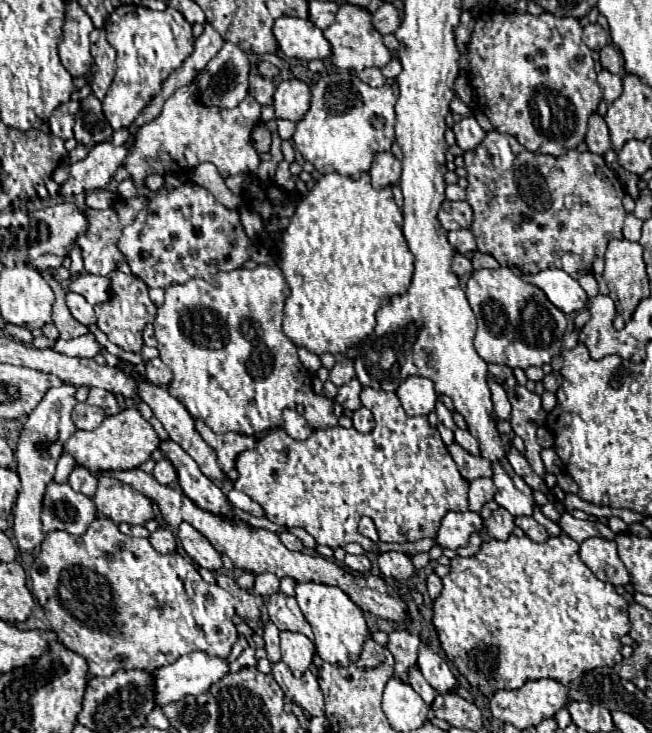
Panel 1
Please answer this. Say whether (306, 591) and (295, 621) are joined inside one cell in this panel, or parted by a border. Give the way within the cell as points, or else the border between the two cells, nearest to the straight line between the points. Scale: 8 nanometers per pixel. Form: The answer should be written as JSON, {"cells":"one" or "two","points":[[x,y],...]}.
{"cells":"two","points":[[294,596],[297,599],[297,604],[303,616],[311,625],[314,641]]}

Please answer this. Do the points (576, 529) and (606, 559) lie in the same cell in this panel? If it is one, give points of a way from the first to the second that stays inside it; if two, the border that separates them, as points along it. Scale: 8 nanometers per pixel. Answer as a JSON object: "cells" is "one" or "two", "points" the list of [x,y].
{"cells":"two","points":[[580,545],[581,542],[584,542],[585,540],[587,540],[587,538],[594,538],[597,536],[608,538],[609,540],[614,540]]}

